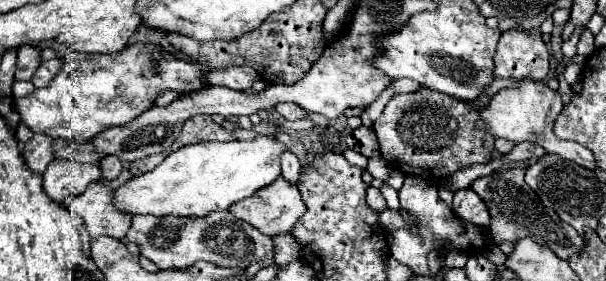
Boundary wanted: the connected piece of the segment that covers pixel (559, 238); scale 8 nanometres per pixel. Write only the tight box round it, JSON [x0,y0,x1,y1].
[471,166,583,260]

